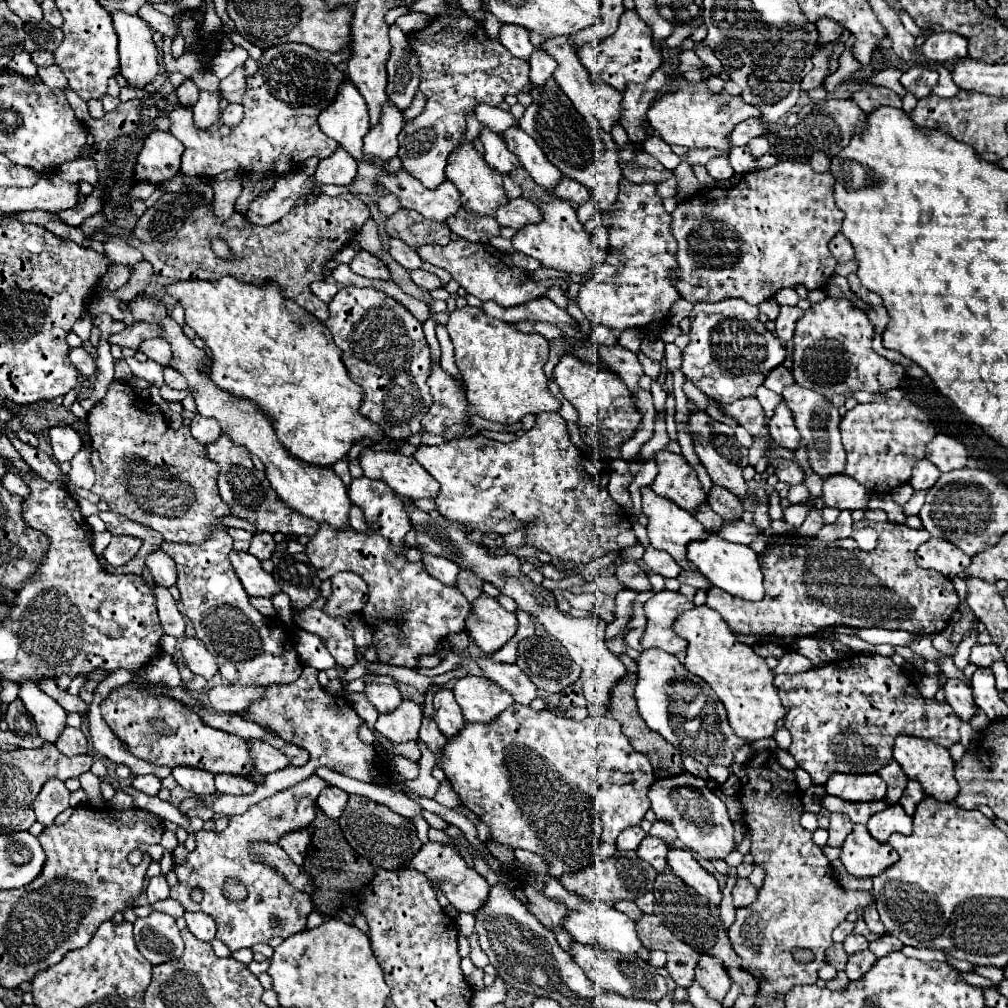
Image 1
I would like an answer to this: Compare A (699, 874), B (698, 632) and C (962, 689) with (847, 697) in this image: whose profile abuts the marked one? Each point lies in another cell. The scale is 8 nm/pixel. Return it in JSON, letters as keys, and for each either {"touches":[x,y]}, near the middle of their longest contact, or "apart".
{"A":"apart","B":{"touches":[779,696]},"C":{"touches":[953,710]}}

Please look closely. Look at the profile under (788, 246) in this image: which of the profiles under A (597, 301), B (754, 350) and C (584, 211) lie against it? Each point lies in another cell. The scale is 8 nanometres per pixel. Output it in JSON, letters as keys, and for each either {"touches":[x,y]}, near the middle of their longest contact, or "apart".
{"A":{"touches":[675,256]},"B":{"touches":[727,298]},"C":"apart"}

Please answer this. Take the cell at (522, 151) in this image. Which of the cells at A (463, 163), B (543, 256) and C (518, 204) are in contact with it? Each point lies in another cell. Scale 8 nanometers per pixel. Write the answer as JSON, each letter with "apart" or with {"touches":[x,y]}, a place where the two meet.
{"A":"apart","B":{"touches":[534,181]},"C":"apart"}

